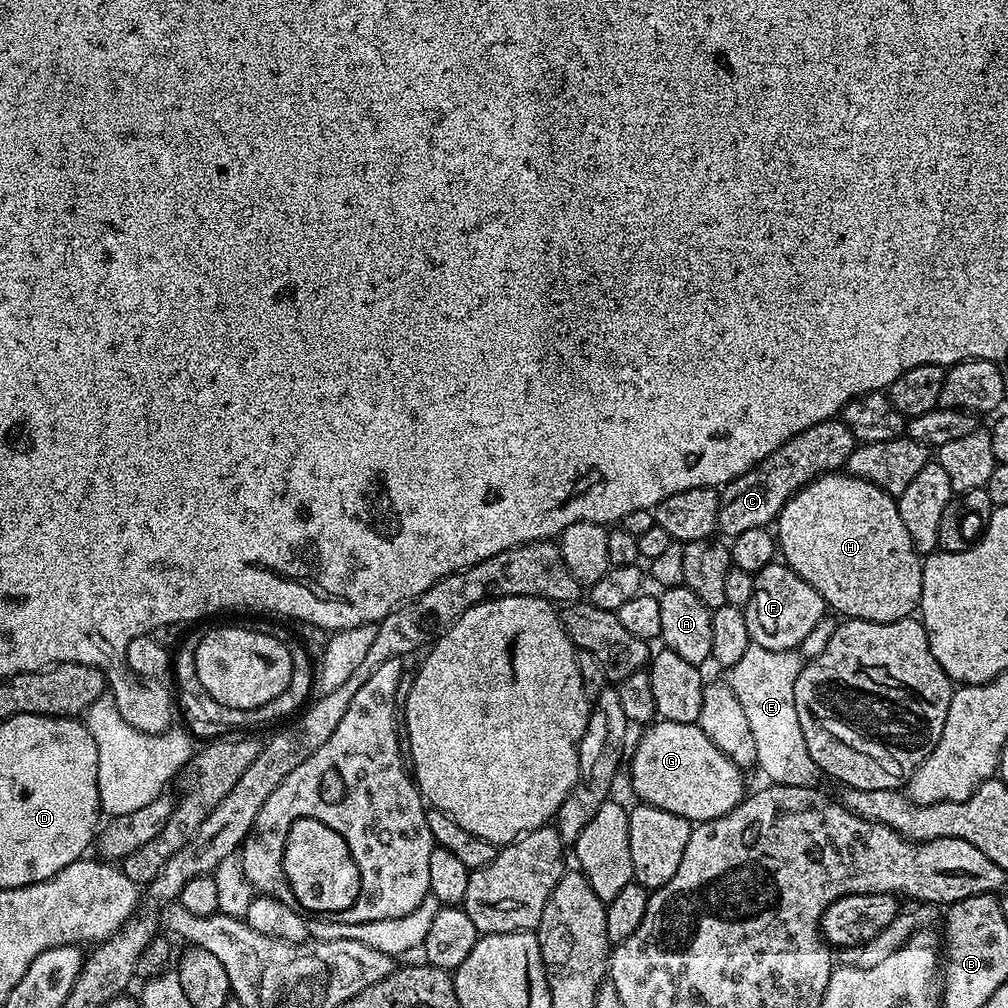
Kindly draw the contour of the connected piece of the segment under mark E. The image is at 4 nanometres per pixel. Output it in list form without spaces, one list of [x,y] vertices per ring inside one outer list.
[[[751,643],[746,654],[742,654],[742,658],[738,658],[738,662],[734,662],[734,666],[726,670],[726,683],[738,697],[738,703],[746,714],[746,722],[750,722],[758,768],[769,776],[767,779],[771,783],[806,788],[817,783],[818,769],[810,758],[810,750],[806,750],[806,738],[802,738],[802,726],[798,723],[798,710],[794,710],[794,682],[798,682],[801,667],[802,657],[799,651],[766,650]]]

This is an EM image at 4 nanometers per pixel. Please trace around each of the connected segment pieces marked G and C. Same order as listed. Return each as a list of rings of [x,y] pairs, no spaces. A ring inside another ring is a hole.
[[[657,719],[655,722],[647,725],[643,729],[640,741],[636,744],[636,749],[631,749],[630,760],[632,756],[632,788],[636,791],[636,800],[653,804],[655,808],[670,810],[670,814],[678,814],[690,822],[699,822],[702,820],[713,820],[716,817],[722,817],[730,810],[737,808],[744,800],[746,789],[744,789],[745,773],[737,766],[734,761],[700,728],[699,723],[679,724],[669,720]]]
[[[843,418],[823,420],[810,426],[810,430],[802,430],[802,434],[794,434],[794,438],[778,446],[778,450],[762,463],[723,485],[718,510],[719,531],[731,538],[742,534],[742,530],[768,528],[799,488],[805,488],[818,476],[843,469],[850,454],[854,454],[857,443]]]

